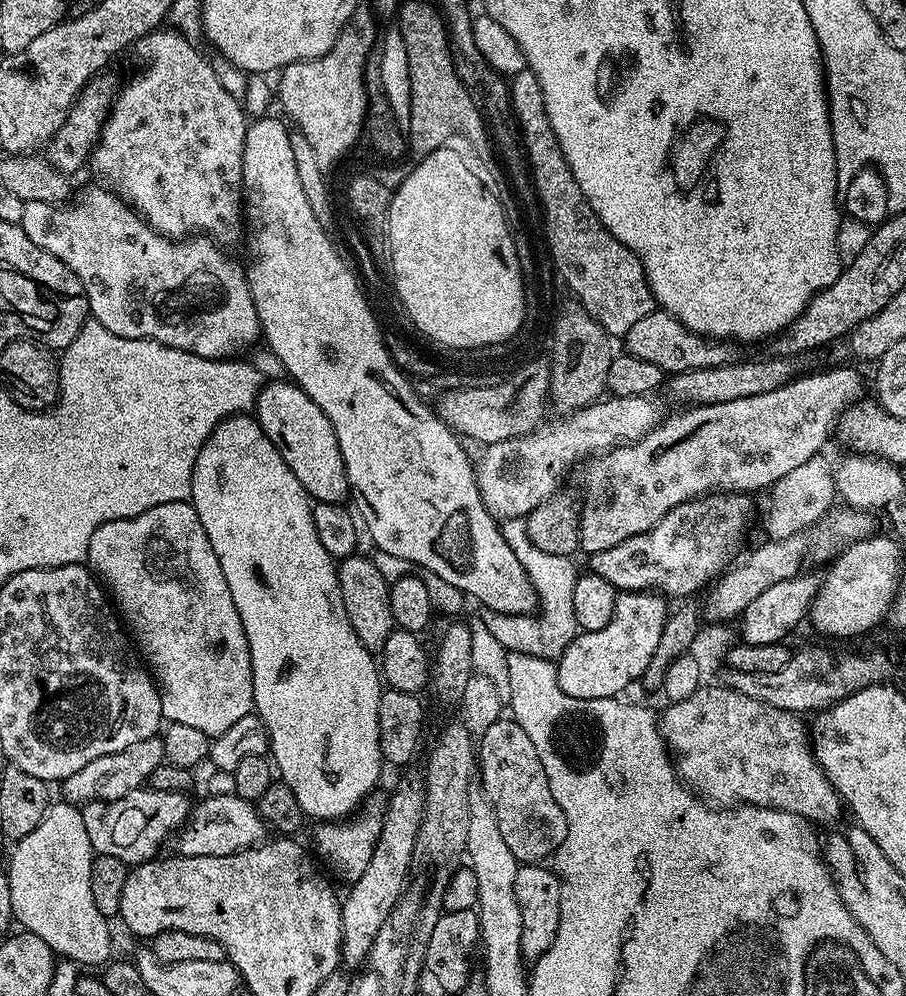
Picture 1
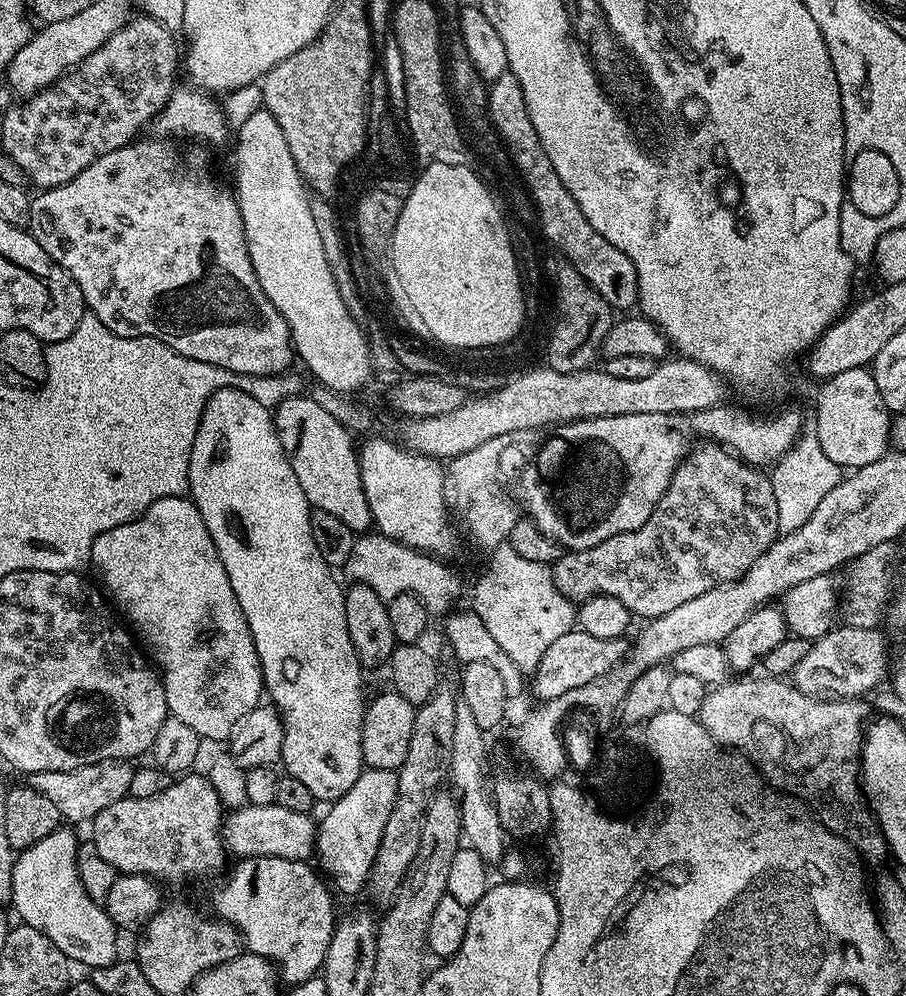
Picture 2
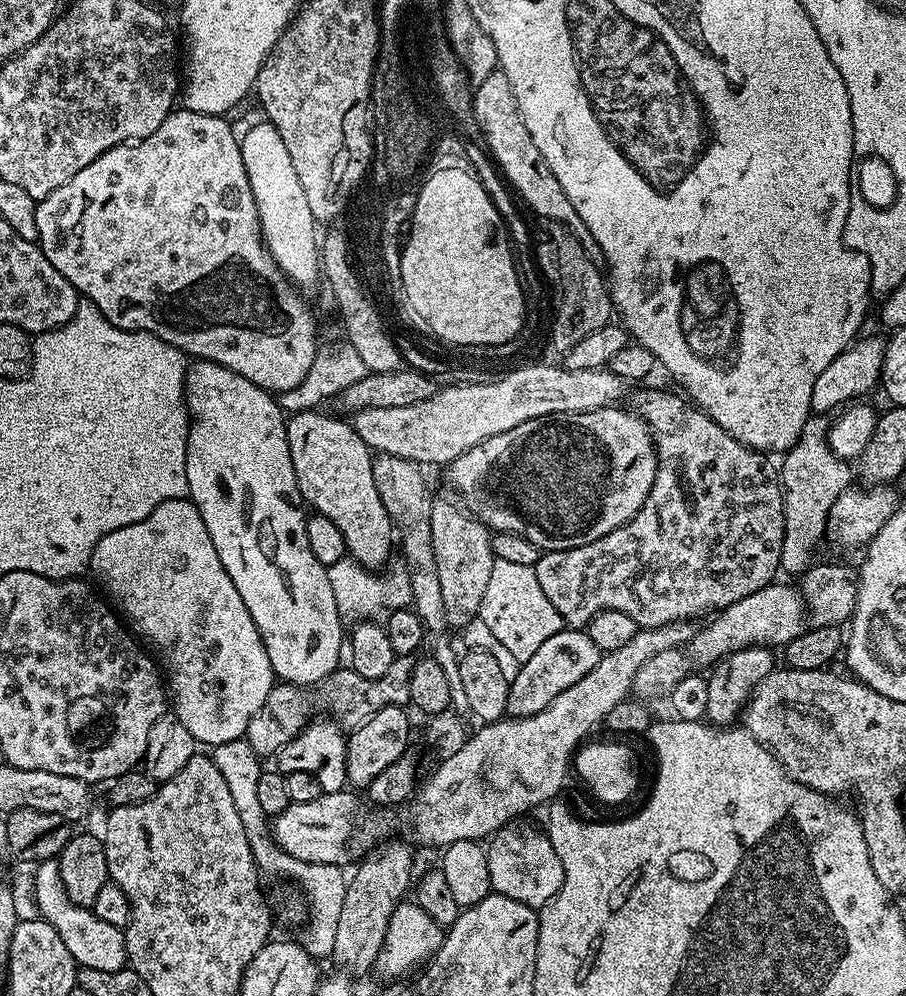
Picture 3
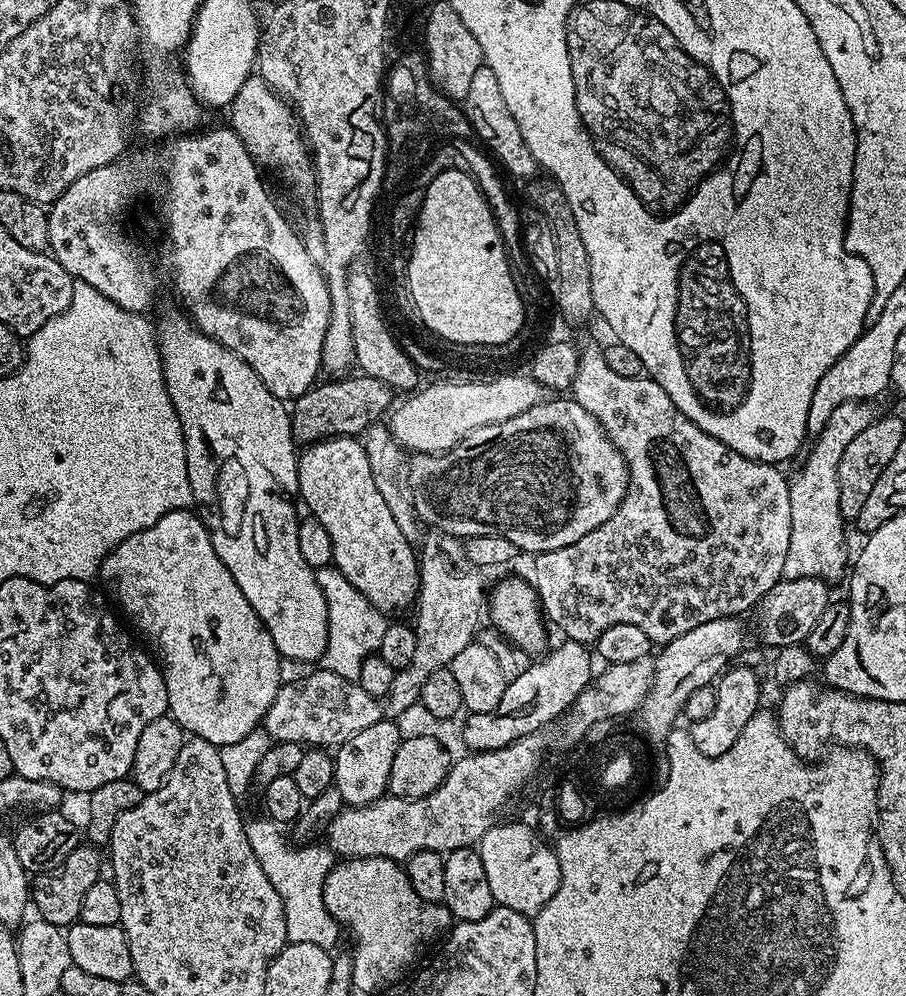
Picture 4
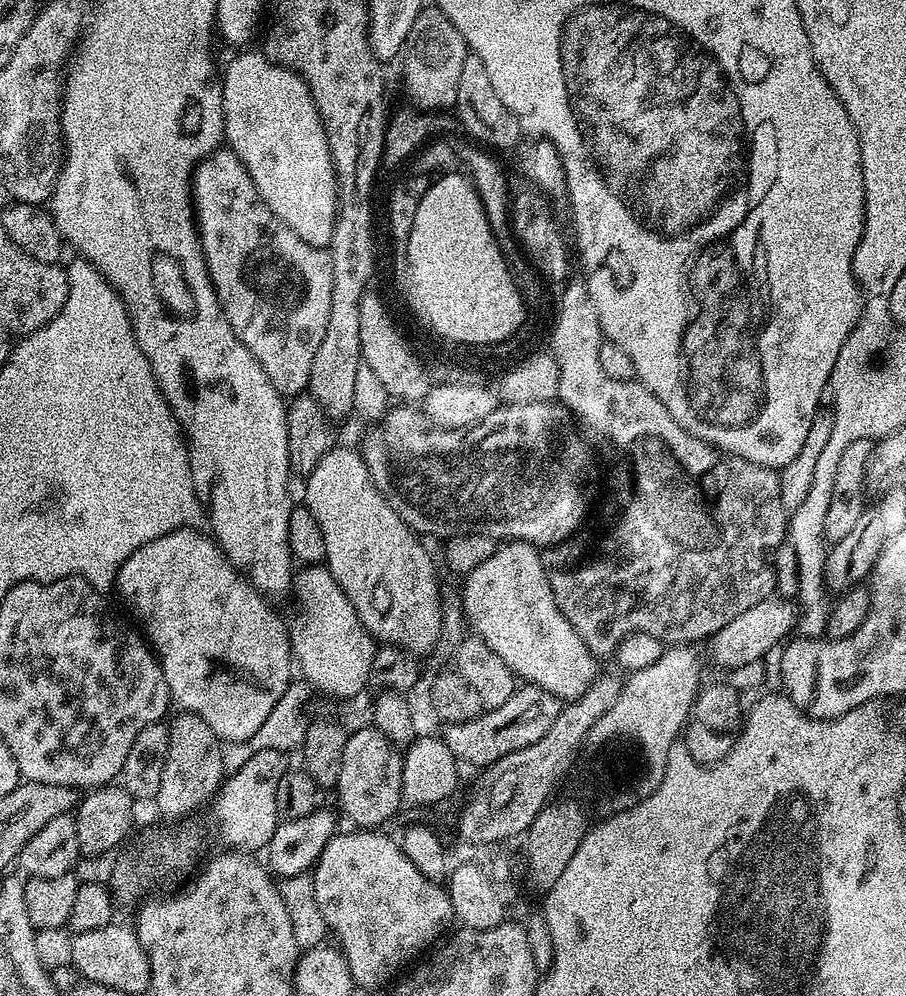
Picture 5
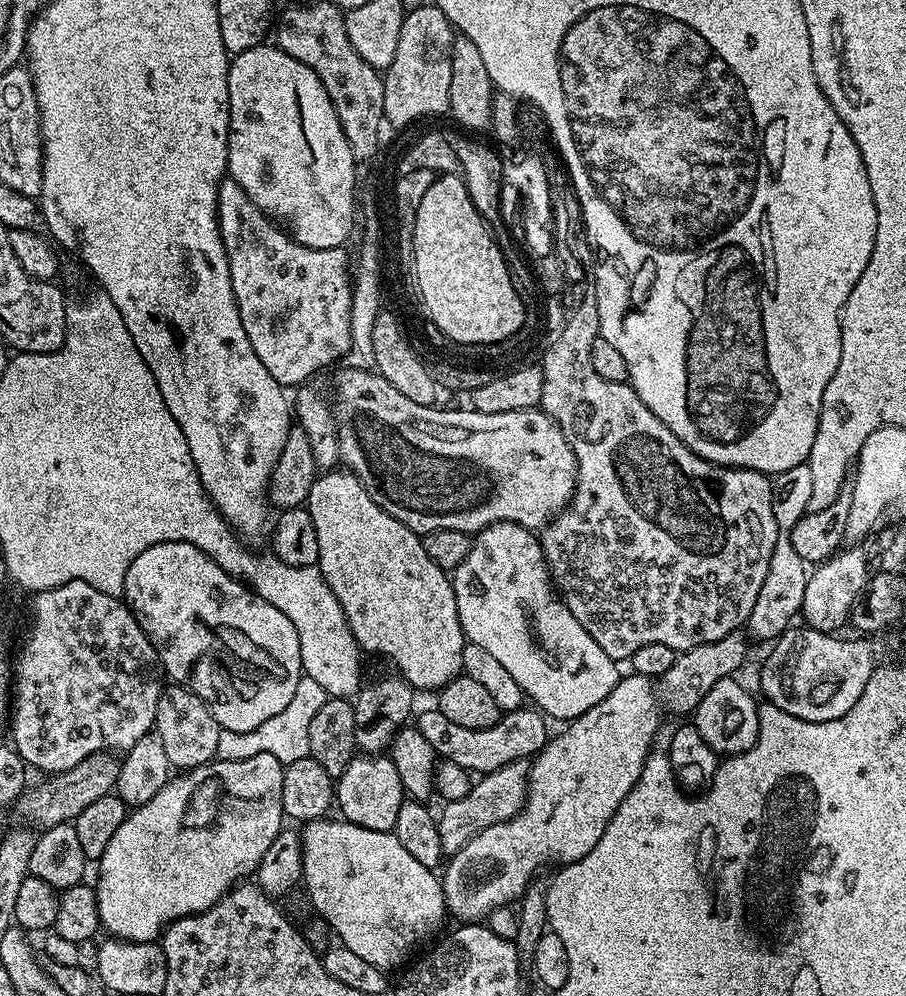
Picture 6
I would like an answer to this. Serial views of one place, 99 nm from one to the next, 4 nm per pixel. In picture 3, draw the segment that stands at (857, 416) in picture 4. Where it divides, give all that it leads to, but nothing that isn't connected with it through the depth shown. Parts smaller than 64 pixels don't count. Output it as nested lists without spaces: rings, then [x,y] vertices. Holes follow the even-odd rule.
[[[824,418],[817,420],[820,420],[817,424],[816,421],[809,422],[804,427],[802,434],[796,440],[796,445],[783,453],[784,465],[781,463],[778,468],[780,487],[784,489],[784,541],[782,542],[780,566],[785,573],[787,571],[796,572],[795,574],[803,573],[804,569],[813,563],[812,551],[819,546],[820,540],[822,544],[828,530],[830,506],[834,506],[836,499],[850,487],[854,480],[853,469],[852,472],[848,469],[849,461],[837,457],[828,445],[829,421]]]

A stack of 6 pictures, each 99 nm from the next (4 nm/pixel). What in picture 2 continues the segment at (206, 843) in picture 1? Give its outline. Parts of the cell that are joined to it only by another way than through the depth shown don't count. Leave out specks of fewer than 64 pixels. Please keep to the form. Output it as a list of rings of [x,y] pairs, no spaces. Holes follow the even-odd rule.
[[[247,803],[242,808],[231,809],[225,815],[222,835],[224,847],[236,858],[269,856],[307,861],[316,850],[317,821],[307,812],[286,810],[281,804],[254,806]]]

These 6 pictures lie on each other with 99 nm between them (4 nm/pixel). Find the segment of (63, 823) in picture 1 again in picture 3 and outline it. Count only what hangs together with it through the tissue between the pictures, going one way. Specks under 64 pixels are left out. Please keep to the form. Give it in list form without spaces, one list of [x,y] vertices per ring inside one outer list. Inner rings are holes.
[[[43,860],[35,868],[34,900],[39,917],[48,920],[58,930],[71,956],[79,967],[113,972],[127,965],[123,929],[114,927],[94,915],[91,909],[68,903],[68,895],[62,886],[60,865],[56,860]]]

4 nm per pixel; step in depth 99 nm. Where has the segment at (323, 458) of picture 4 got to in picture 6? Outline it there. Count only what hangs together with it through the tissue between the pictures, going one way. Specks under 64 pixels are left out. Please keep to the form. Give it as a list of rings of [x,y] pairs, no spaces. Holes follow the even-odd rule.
[[[336,470],[325,471],[328,472],[325,476],[324,473],[317,475],[306,505],[310,518],[314,518],[314,531],[318,533],[318,567],[322,578],[334,598],[338,598],[356,643],[365,653],[381,652],[389,656],[396,663],[395,671],[413,689],[439,690],[461,675],[462,650],[466,643],[449,573],[430,562],[423,539],[398,522],[398,518],[386,514],[353,472],[332,471]]]

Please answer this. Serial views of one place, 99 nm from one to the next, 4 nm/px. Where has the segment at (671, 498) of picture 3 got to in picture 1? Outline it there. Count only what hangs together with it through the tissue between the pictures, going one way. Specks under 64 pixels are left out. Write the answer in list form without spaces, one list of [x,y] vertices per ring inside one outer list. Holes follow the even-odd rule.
[[[714,492],[682,502],[650,530],[634,534],[634,538],[610,546],[610,550],[591,553],[587,567],[620,592],[693,597],[694,592],[707,589],[737,559],[736,547],[752,512],[752,500],[743,492]]]

